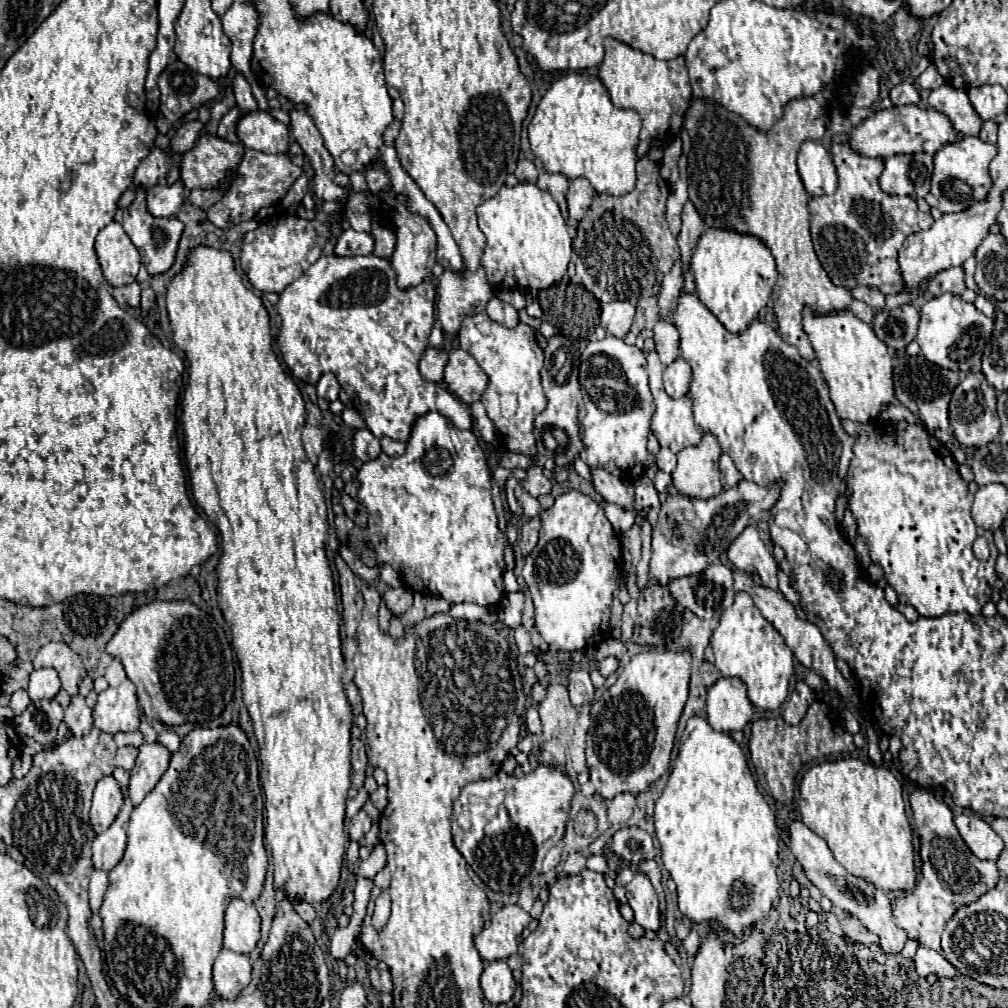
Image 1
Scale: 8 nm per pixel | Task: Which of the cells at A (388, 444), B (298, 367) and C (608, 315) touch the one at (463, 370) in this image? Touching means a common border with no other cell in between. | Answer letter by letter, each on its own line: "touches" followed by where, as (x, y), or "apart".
A: apart
B: touches (454, 395)
C: apart

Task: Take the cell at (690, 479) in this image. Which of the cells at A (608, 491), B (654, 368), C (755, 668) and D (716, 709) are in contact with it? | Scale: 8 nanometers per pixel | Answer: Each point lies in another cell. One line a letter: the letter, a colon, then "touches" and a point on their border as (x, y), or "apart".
A: apart
B: touches (692, 445)
C: apart
D: apart

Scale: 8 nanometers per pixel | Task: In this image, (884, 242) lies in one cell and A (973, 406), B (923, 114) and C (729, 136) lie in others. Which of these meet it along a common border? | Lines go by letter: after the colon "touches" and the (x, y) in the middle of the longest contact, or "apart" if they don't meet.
A: apart
B: touches (861, 153)
C: touches (815, 252)

